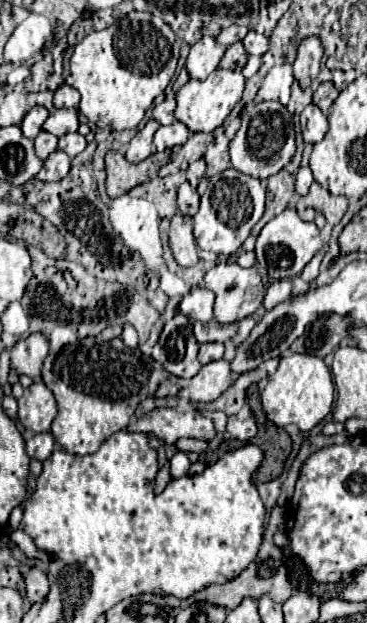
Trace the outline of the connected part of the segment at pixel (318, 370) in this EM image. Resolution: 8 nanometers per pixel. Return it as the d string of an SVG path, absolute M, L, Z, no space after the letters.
M291 354L281 360L277 372L269 378L261 394L261 400L267 418L271 422L275 422L277 426L297 424L303 432L309 432L331 412L333 394L335 394L335 386L333 386L331 370L319 356Z

